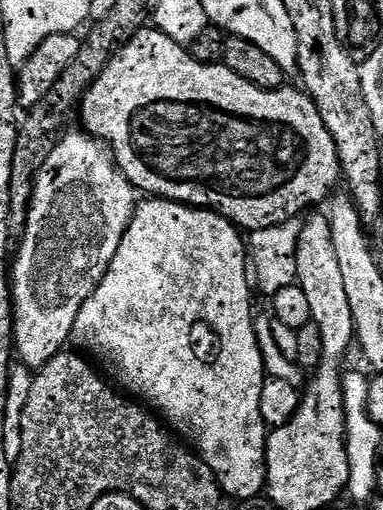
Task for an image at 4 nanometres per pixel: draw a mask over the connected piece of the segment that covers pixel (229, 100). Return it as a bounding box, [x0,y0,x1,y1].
[78,29,341,229]

